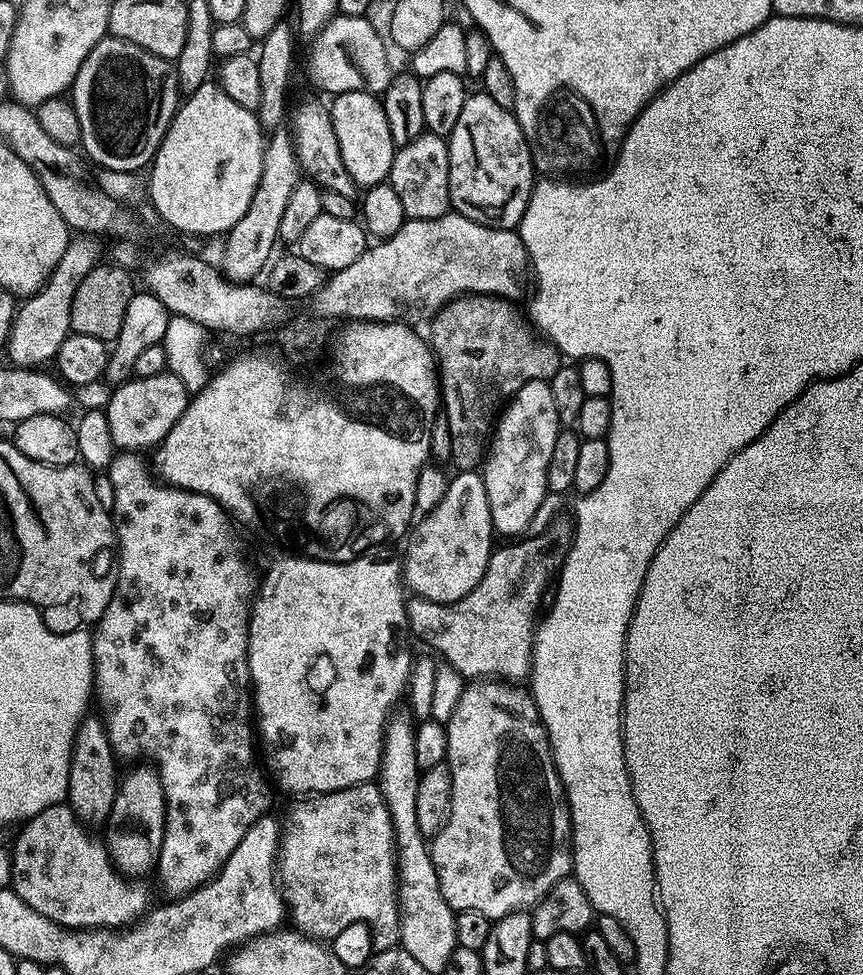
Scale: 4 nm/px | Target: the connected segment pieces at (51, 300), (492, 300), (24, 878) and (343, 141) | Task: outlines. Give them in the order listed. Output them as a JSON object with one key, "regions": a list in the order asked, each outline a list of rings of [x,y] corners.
{"regions":[[[[76,238],[69,241],[65,254],[62,254],[58,266],[50,278],[34,295],[27,297],[18,307],[12,322],[11,334],[4,350],[8,352],[7,360],[17,368],[40,368],[44,363],[51,363],[67,336],[71,333],[70,306],[73,305],[74,293],[78,285],[95,267],[98,257],[91,241]]],[[[457,296],[449,304],[445,304],[443,310],[430,321],[430,347],[438,361],[442,413],[449,420],[452,447],[450,460],[451,463],[456,463],[455,467],[462,472],[471,472],[483,465],[498,413],[512,399],[512,395],[522,390],[526,382],[551,380],[552,375],[562,367],[562,357],[558,349],[535,331],[530,328],[528,330],[512,313],[508,304],[511,303],[499,296]]],[[[61,802],[42,810],[19,829],[16,845],[11,845],[12,891],[38,914],[50,918],[63,928],[77,930],[124,930],[135,925],[149,911],[148,888],[136,878],[129,878],[113,863],[107,843],[88,833],[89,825],[75,809]]],[[[338,92],[333,100],[336,101],[332,104],[330,119],[350,178],[364,190],[385,183],[397,146],[390,138],[390,122],[386,122],[383,103],[370,92]]]]}

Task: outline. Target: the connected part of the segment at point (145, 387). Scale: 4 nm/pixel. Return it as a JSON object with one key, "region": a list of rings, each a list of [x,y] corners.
{"region":[[[167,370],[149,376],[133,375],[111,391],[112,397],[106,406],[110,435],[117,449],[137,454],[143,453],[143,448],[152,450],[163,444],[174,422],[182,418],[190,399],[186,386],[182,386],[182,381]]]}

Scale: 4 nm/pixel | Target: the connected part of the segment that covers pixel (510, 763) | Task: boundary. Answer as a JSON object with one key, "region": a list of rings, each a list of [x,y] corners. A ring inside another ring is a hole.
{"region":[[[488,678],[483,682],[472,682],[464,689],[457,709],[446,727],[448,729],[447,765],[452,775],[452,801],[450,802],[450,818],[438,835],[431,837],[430,847],[434,870],[438,874],[438,882],[442,886],[442,896],[456,912],[462,910],[478,910],[486,914],[488,920],[500,920],[512,912],[531,909],[539,904],[543,896],[550,891],[559,880],[565,879],[572,871],[572,819],[568,813],[568,799],[564,797],[564,783],[556,773],[556,764],[552,761],[552,747],[548,745],[548,732],[540,721],[540,711],[536,701],[527,691],[519,692],[519,687],[508,682],[497,682]]]}

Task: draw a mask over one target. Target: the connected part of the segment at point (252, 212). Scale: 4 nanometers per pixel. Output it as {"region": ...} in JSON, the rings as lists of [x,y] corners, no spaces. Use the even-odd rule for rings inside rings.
{"region":[[[281,126],[271,129],[270,135],[267,137],[264,145],[262,178],[258,180],[258,190],[254,190],[254,198],[250,198],[250,206],[246,206],[246,214],[242,214],[242,218],[238,218],[236,225],[226,233],[225,240],[228,241],[224,244],[224,264],[222,263],[222,271],[233,282],[255,281],[255,276],[264,267],[264,271],[269,267],[270,261],[273,259],[272,251],[275,250],[276,244],[278,245],[280,227],[282,226],[282,214],[285,212],[287,204],[290,203],[290,194],[294,194],[294,190],[301,182],[302,171],[299,158],[296,156],[296,141],[293,133],[291,131],[287,132],[286,128]]]}

